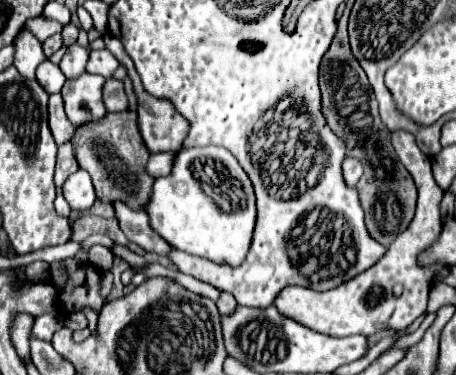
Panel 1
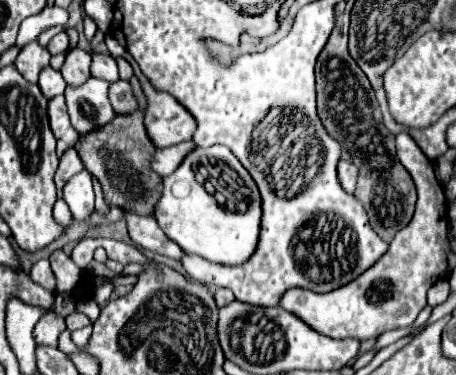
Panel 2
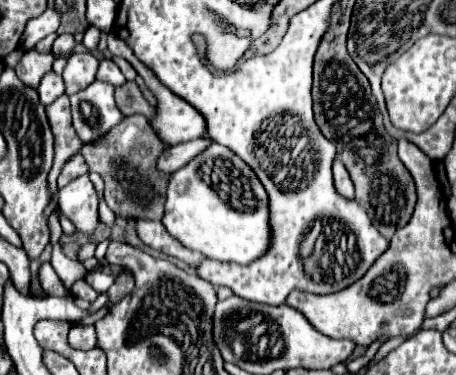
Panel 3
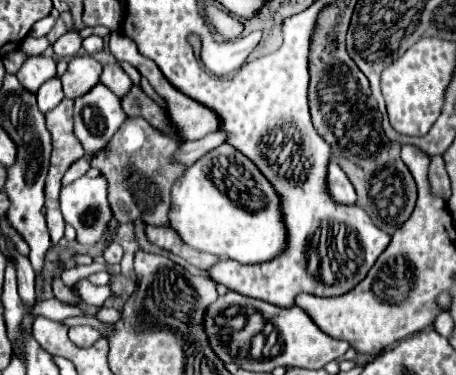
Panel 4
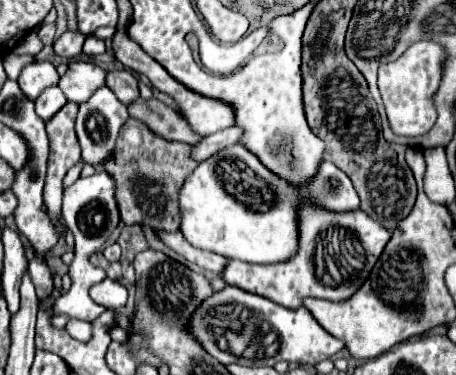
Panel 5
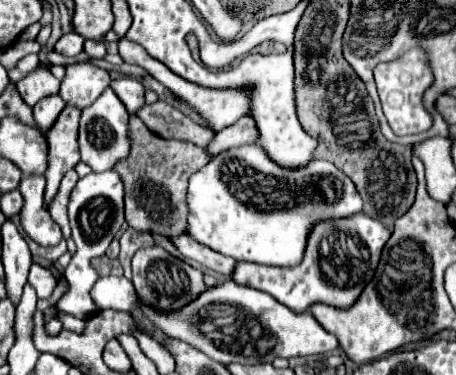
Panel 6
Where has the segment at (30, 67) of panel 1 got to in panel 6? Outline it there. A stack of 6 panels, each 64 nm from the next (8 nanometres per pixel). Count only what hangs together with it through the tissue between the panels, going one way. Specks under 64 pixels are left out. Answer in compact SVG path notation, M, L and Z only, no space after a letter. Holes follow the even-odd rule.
M38 66L28 76L24 76L16 86L18 86L18 92L24 98L24 102L28 106L34 106L44 96L56 94L58 86L60 86L60 80L50 72L50 68Z

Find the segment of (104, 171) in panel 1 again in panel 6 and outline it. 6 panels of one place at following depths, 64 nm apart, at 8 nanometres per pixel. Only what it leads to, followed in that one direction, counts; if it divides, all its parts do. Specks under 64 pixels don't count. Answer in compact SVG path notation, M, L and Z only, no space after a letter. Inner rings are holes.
M130 116L128 136L130 136L130 154L114 168L124 180L126 222L134 230L158 232L166 238L184 234L186 216L188 216L188 206L186 206L188 178L204 164L208 164L210 156L196 144L180 142L180 140L164 140L156 136L136 116Z

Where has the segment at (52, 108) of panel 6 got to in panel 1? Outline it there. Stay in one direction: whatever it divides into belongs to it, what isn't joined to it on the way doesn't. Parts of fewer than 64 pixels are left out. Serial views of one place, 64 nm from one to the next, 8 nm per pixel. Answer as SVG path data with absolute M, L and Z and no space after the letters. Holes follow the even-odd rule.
M44 60L44 64L40 64L40 68L36 68L36 80L40 82L40 86L48 94L54 94L54 92L62 90L62 86L66 82L66 76L60 72L58 64L54 64L50 60Z

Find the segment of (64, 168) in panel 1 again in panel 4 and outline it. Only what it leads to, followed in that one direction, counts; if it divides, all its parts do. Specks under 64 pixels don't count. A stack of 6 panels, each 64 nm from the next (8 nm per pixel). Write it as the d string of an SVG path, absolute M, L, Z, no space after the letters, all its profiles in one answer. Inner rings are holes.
M86 158L76 160L76 162L66 170L66 174L64 174L64 178L62 178L62 186L68 186L68 184L70 184L70 182L74 182L76 178L84 176L84 174L88 172L88 168L90 168L90 162L88 162Z

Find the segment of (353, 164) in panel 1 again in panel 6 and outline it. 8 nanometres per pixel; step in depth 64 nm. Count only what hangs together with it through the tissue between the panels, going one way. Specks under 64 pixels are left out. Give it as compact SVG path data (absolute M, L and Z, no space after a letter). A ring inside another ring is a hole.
M240 146L226 150L218 156L214 156L204 168L194 172L190 176L188 192L186 192L186 204L188 204L188 230L186 234L192 236L196 242L212 248L214 252L220 252L224 256L230 256L238 262L256 262L256 264L268 264L268 266L296 266L300 264L306 248L306 238L314 222L324 218L346 218L352 214L362 212L362 198L358 190L354 188L354 182L338 170L332 162L326 160L312 160L306 168L300 170L284 170L278 164L274 164L266 152L258 146ZM242 156L242 162L254 164L254 174L260 174L258 190L254 184L250 184L250 200L238 200L232 196L228 184L222 180L222 166L226 158Z

